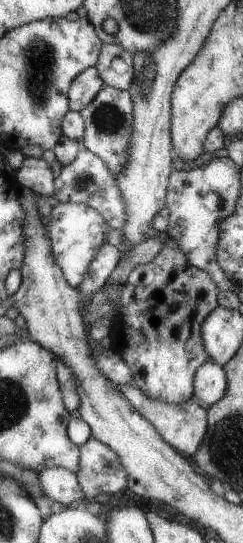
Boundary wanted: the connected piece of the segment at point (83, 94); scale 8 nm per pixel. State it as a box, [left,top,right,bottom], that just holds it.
[67,67,103,111]

